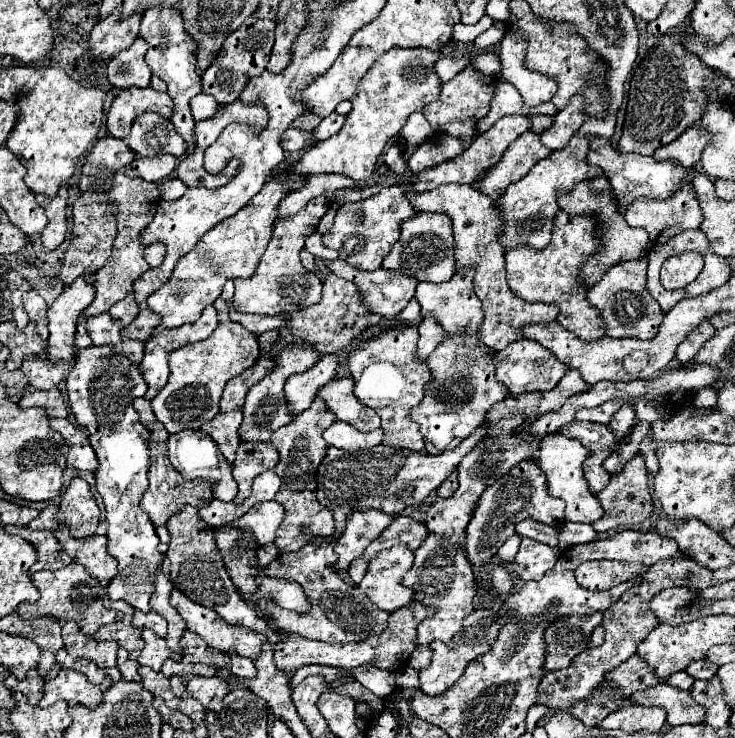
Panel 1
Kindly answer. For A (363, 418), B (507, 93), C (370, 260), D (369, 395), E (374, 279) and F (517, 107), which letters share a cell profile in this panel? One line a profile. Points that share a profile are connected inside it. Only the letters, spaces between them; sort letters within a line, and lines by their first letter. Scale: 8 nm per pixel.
A
B F
C
D
E

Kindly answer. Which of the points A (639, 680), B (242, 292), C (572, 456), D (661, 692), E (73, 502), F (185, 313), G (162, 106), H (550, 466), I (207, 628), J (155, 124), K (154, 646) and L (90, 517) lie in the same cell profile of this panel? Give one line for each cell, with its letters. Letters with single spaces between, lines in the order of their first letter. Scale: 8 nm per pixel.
A
B
C H
D
E L
F
G
I
J
K

